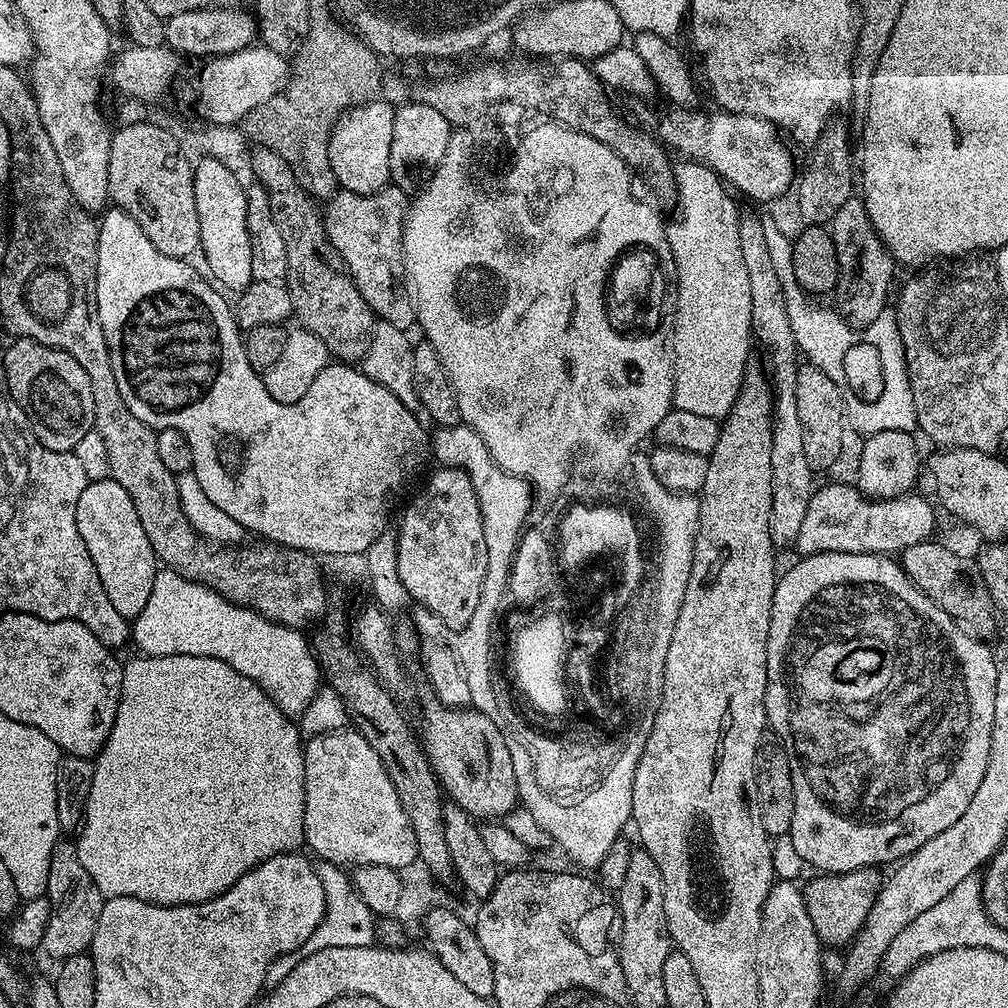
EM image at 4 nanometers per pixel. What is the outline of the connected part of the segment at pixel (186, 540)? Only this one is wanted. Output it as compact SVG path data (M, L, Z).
M112 364L106 365L106 376L91 376L90 382L95 412L93 429L105 443L109 477L130 495L157 559L183 577L206 584L221 594L223 589L220 585L223 580L228 580L228 573L236 565L237 553L230 548L210 553L205 548L205 539L185 518L180 508L175 473L168 471L158 457L157 433L131 414L118 391Z

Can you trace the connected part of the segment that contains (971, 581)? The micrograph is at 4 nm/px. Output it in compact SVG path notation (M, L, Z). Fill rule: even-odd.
M935 539L924 540L918 546L910 546L899 553L900 567L921 592L926 593L942 610L946 610L946 614L950 614L961 632L978 640L991 641L991 636L996 632L998 613L980 573L976 571L975 563L951 552L946 545L936 543Z

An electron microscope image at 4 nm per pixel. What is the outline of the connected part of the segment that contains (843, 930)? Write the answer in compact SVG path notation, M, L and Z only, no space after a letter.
M859 868L853 872L839 874L816 874L816 877L808 885L803 885L804 905L814 922L814 930L818 934L818 938L825 945L840 944L844 941L847 943L859 932L870 906L876 901L876 893L879 892L882 883L882 876L876 872L879 871Z

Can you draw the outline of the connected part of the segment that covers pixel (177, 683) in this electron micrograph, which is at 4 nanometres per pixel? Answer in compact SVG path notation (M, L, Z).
M137 655L137 660L132 660L129 664L123 665L120 674L120 704L115 712L118 714L118 723L115 732L112 733L111 743L108 743L107 751L101 756L96 756L92 766L92 781L88 791L88 801L84 804L84 810L88 813L88 822L85 831L75 837L74 843L78 850L78 858L82 866L86 866L86 874L98 886L98 890L105 898L114 896L130 896L134 899L144 900L147 904L159 904L163 906L175 904L201 904L207 900L214 899L215 896L222 895L242 874L246 874L252 868L257 868L264 860L269 860L277 852L295 849L304 838L304 800L288 800L284 808L280 804L240 804L236 800L236 788L220 776L220 760L216 756L184 756L184 700L188 700L188 708L192 712L216 712L220 708L220 700L224 696L236 696L232 688L236 684L244 684L244 676L240 676L238 670L232 669L226 662L219 661L214 657L190 657L190 656L170 656L156 657L148 655Z

